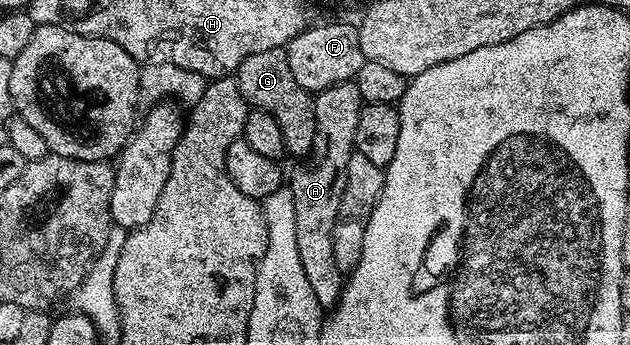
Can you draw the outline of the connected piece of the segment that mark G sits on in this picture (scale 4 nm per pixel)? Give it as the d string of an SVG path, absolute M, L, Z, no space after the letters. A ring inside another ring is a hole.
M284 48L265 49L263 53L253 53L245 57L237 72L237 82L247 104L260 111L268 111L277 121L277 125L281 125L288 156L306 157L311 154L315 136L313 95L297 85L297 80L289 69L289 57Z

